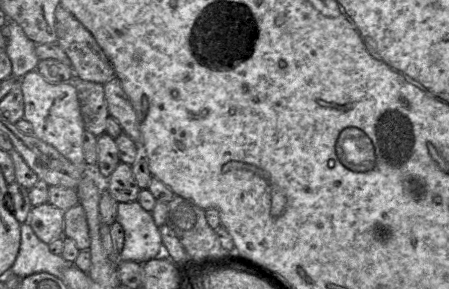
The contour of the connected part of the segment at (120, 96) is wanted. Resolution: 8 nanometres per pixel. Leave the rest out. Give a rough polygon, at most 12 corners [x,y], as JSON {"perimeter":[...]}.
{"perimeter":[[114,76],[103,87],[109,116],[138,145],[136,112]]}

